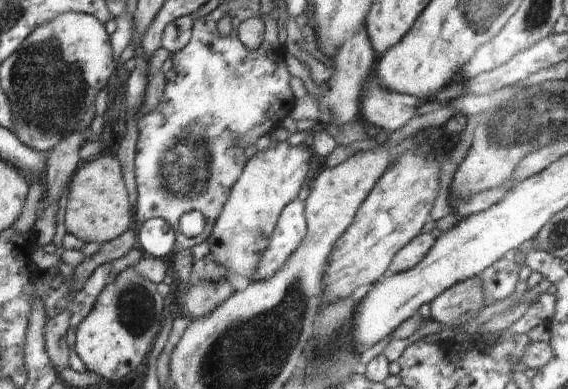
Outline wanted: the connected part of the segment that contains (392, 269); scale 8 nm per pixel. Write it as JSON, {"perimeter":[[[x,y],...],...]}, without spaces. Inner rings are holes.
{"perimeter":[[[425,230],[417,238],[411,240],[411,243],[407,244],[405,248],[401,248],[397,252],[395,258],[391,260],[387,275],[394,276],[415,268],[421,260],[424,260],[427,252],[433,248],[434,244],[435,238]]]}

